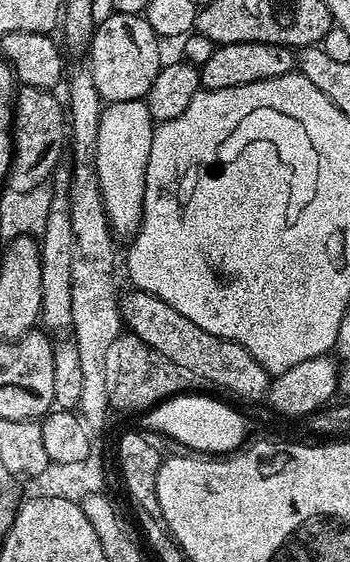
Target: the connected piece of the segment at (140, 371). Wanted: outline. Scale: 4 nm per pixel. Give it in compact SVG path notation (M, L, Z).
M123 332L112 346L108 347L106 361L109 404L116 413L119 411L141 414L166 398L181 393L201 392L208 387L205 378L178 365L159 351L152 350L151 346L147 346L141 338L130 332Z

